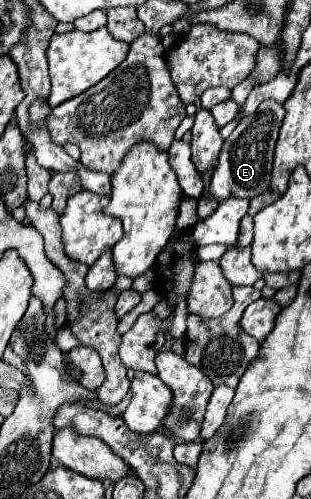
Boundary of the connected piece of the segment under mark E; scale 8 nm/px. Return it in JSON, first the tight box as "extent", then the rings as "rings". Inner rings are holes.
{"extent":[208,99,284,203],"rings":[[[268,99],[258,105],[258,111],[254,115],[240,121],[240,125],[232,131],[232,135],[222,145],[222,153],[218,157],[218,165],[210,181],[208,199],[214,199],[218,203],[228,197],[252,199],[270,189],[274,147],[282,125],[282,117],[284,117],[284,107],[278,101]]]}

